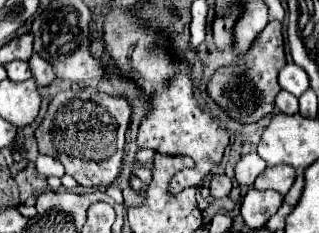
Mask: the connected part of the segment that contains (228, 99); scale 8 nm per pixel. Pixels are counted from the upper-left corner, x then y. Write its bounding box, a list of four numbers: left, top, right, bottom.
[208,20,286,124]

